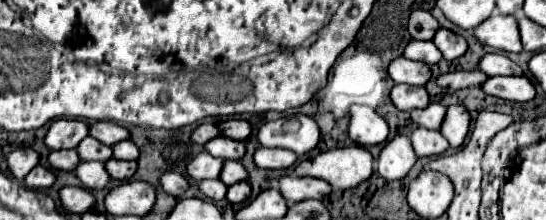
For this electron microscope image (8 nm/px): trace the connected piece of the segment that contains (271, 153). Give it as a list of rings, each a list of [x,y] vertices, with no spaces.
[[[257,147],[253,161],[257,167],[263,167],[263,169],[287,169],[297,161],[297,155],[287,151],[287,149]]]

